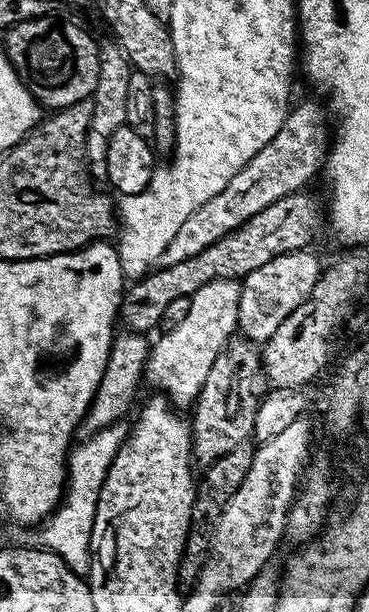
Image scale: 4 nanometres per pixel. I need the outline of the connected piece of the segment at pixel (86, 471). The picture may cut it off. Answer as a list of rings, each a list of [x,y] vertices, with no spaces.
[[[123,421],[115,422],[103,431],[84,438],[84,443],[70,452],[67,461],[65,494],[59,506],[38,528],[39,539],[43,542],[40,544],[46,550],[60,555],[81,576],[88,574],[91,565],[91,530],[97,513],[97,497],[109,473],[109,465],[113,465],[113,457],[117,457],[119,446],[127,438],[129,427],[125,424],[126,422]]]

